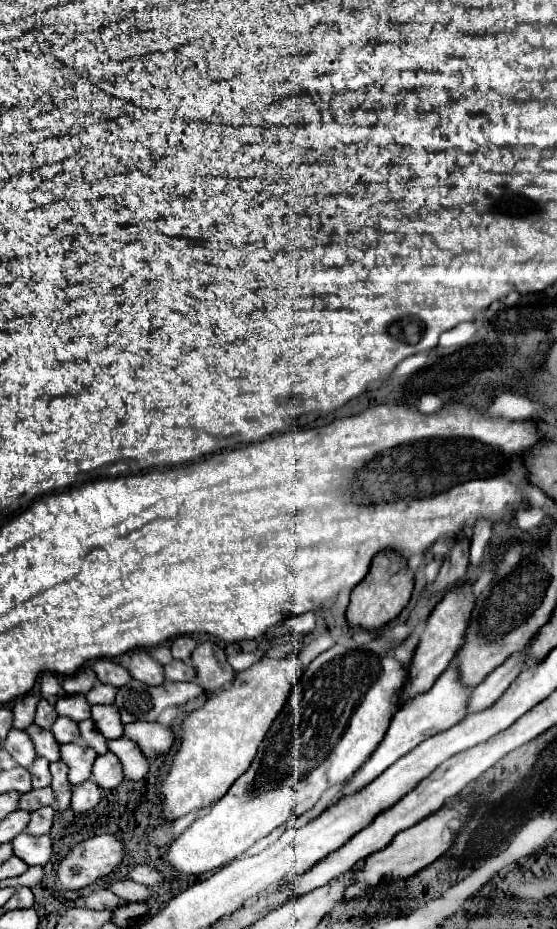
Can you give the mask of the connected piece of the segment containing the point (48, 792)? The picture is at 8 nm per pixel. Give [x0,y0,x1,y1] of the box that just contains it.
[19,787,55,813]

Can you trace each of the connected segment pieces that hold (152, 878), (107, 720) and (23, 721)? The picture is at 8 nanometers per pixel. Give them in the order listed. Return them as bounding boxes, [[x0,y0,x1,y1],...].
[[127,865,163,887],[91,705,123,739],[13,695,41,729]]

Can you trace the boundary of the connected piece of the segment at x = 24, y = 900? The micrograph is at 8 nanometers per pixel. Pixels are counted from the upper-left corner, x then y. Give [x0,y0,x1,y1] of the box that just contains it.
[3,887,33,909]

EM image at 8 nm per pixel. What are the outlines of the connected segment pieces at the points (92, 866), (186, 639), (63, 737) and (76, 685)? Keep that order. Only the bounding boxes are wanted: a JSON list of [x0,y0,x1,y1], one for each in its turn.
[[55,835,125,889],[171,635,197,661],[51,717,79,743],[63,669,97,695]]

